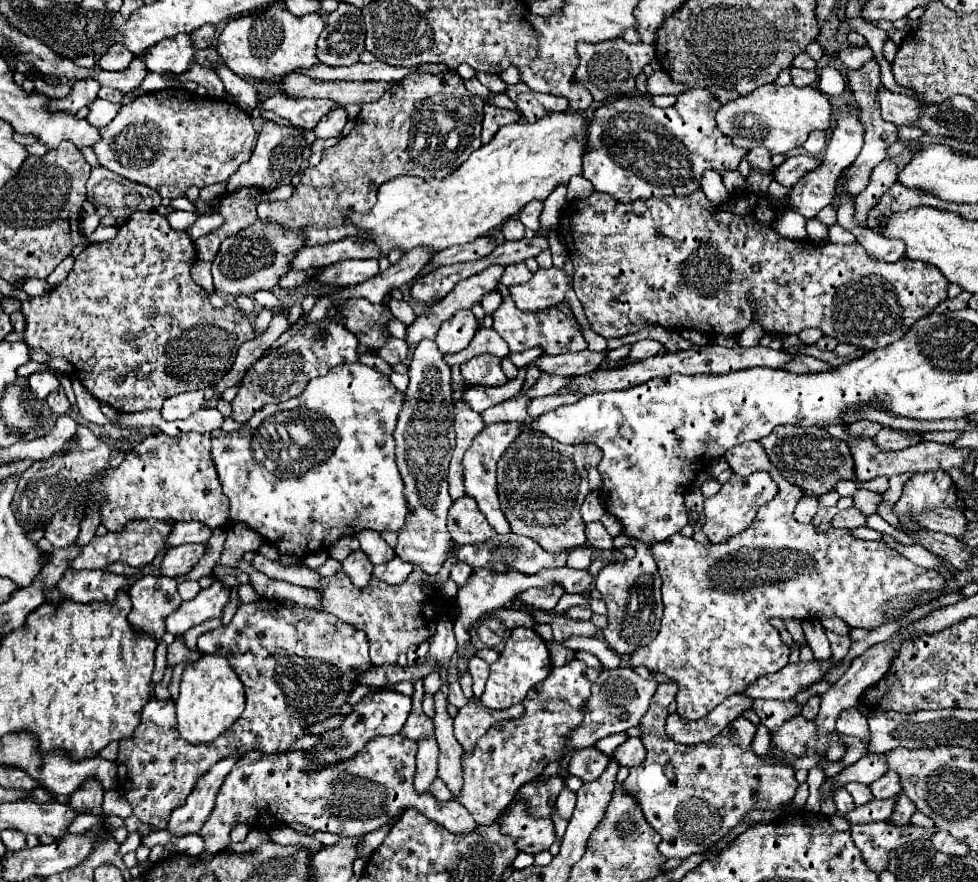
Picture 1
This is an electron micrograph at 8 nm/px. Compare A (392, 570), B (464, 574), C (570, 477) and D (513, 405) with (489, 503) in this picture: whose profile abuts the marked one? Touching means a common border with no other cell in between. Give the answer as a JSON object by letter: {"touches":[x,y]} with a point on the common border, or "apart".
{"A":"apart","B":"apart","C":{"touches":[496,482]},"D":{"touches":[503,422]}}

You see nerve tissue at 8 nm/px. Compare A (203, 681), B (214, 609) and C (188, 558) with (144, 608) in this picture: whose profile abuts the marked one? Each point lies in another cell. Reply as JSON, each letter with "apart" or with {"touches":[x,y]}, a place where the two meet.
{"A":"apart","B":{"touches":[171,614]},"C":{"touches":[168,577]}}

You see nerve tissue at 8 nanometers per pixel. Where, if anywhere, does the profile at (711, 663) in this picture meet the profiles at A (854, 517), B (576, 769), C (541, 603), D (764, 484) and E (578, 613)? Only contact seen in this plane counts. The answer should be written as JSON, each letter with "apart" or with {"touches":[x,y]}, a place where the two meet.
{"A":{"touches":[842,527]},"B":"apart","C":"apart","D":{"touches":[762,504]},"E":"apart"}

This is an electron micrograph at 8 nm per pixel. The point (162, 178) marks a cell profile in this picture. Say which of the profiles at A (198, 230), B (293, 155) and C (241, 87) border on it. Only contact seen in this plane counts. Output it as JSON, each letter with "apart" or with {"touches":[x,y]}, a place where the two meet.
{"A":"apart","B":{"touches":[246,160]},"C":{"touches":[237,103]}}

